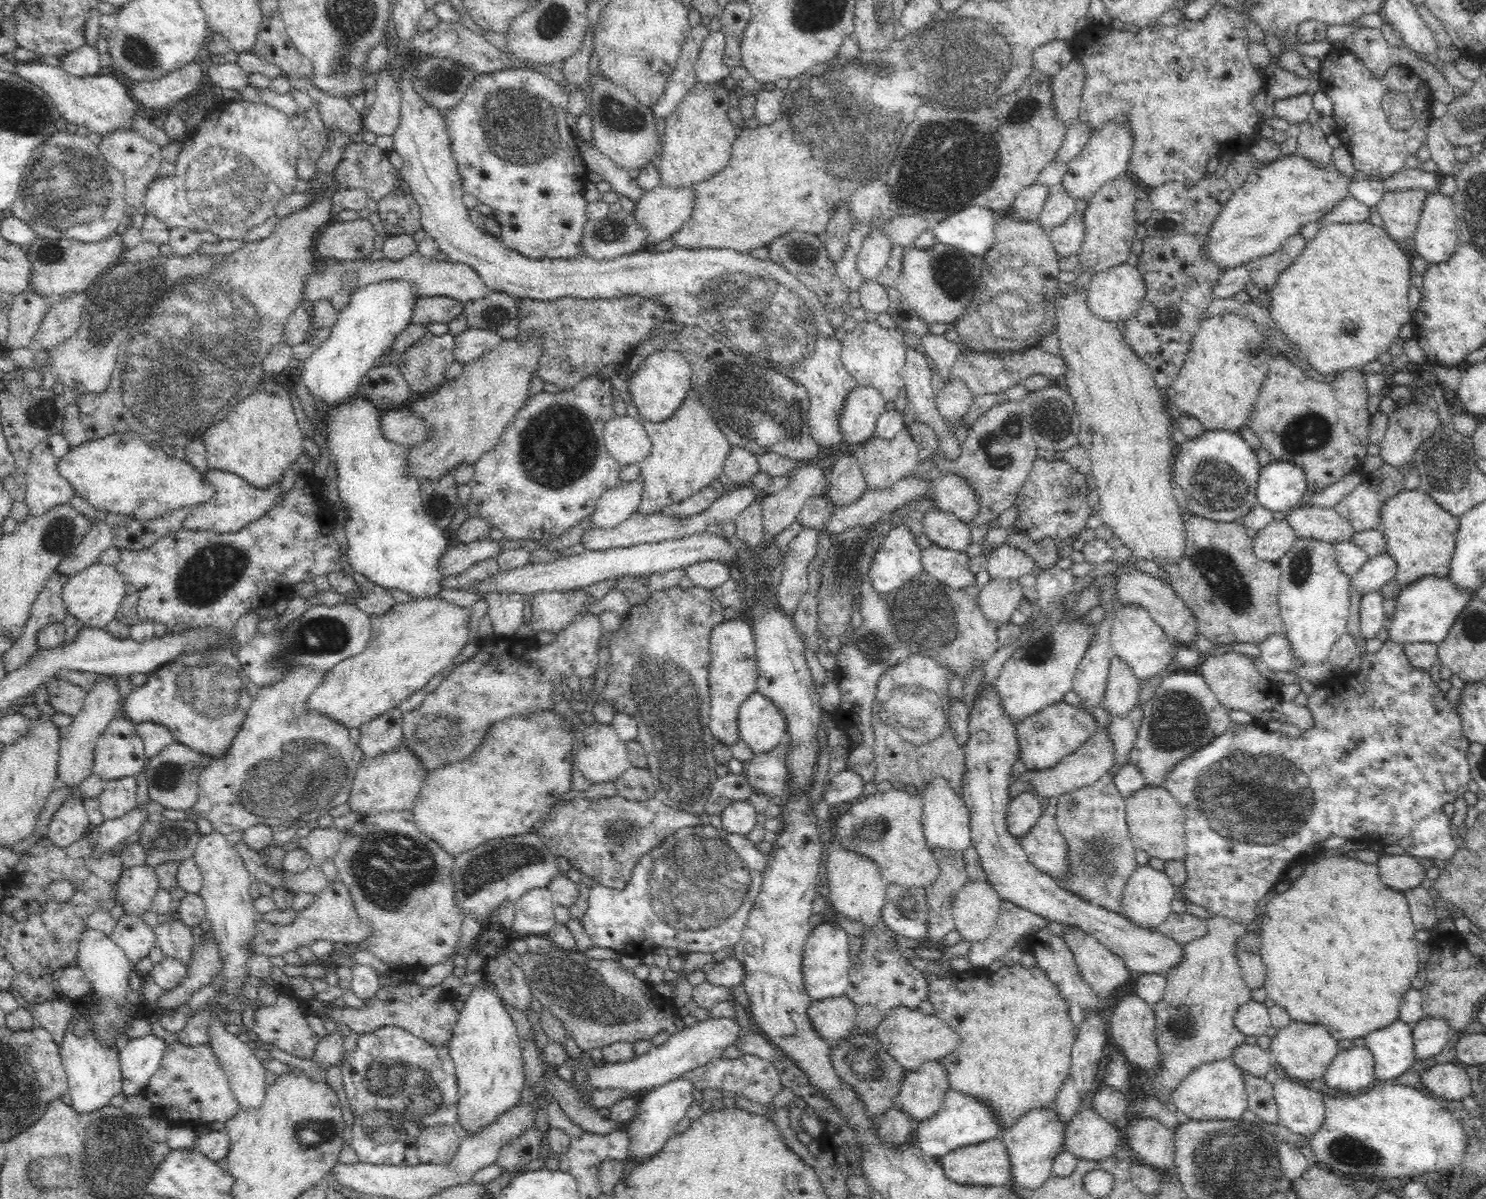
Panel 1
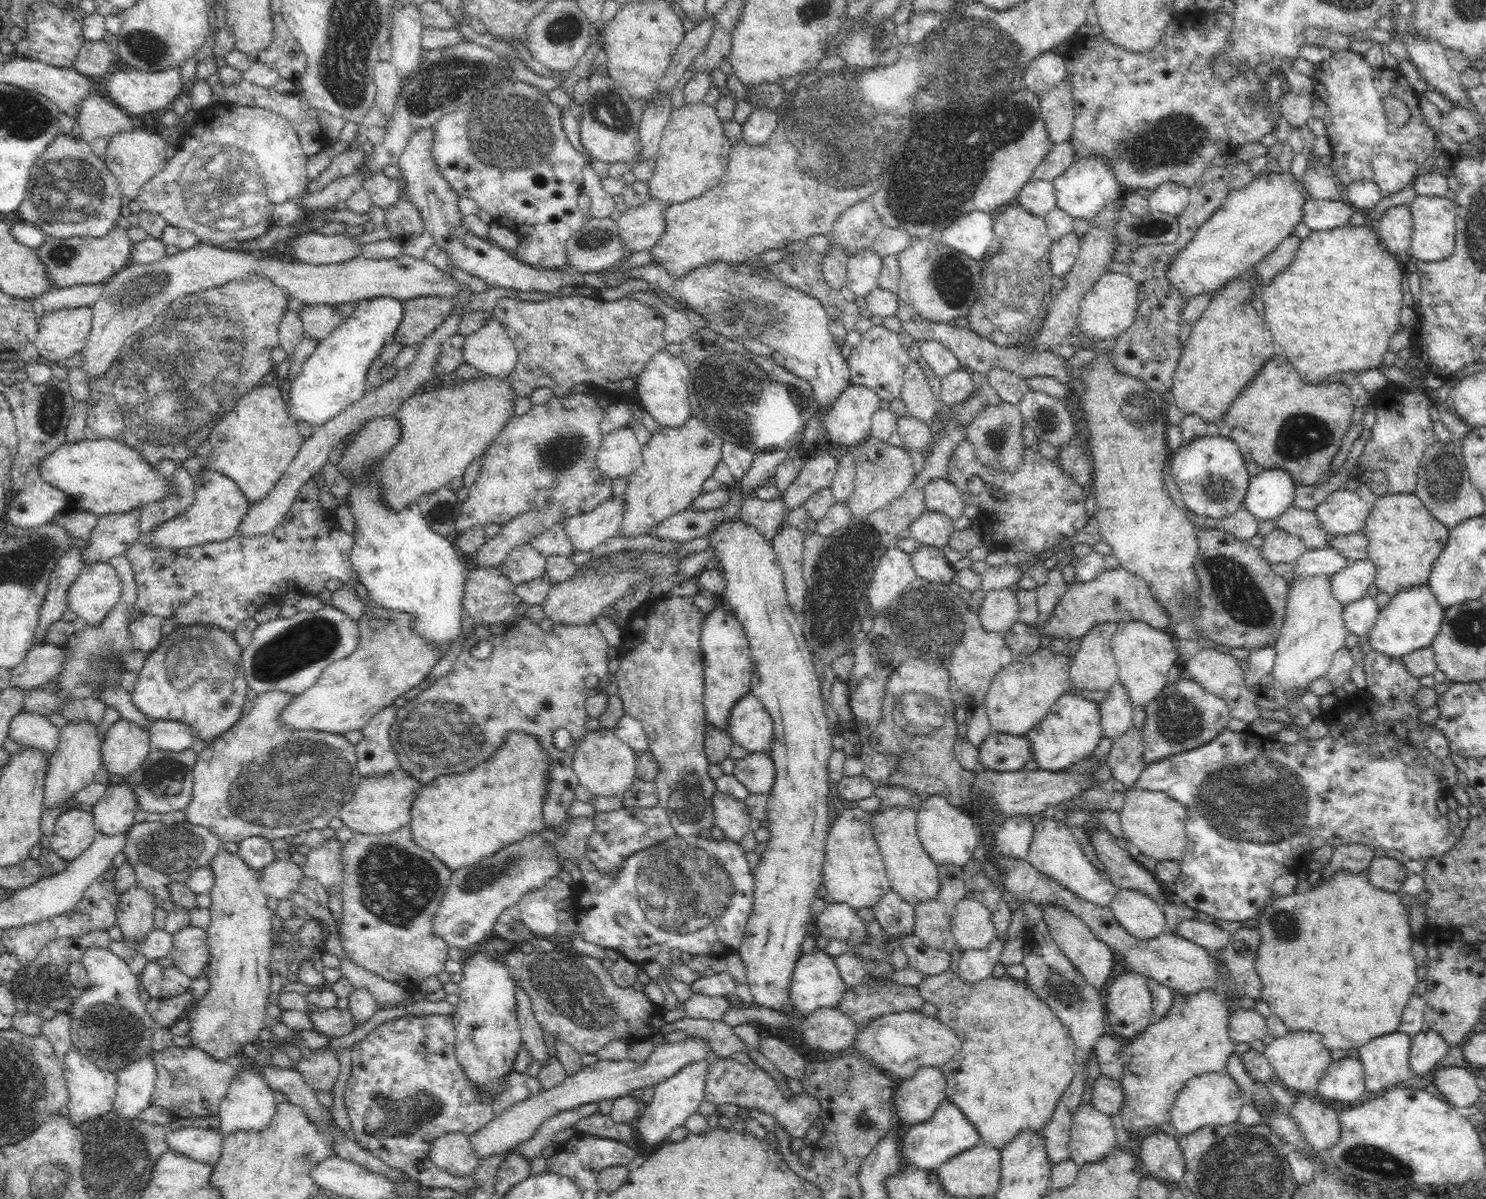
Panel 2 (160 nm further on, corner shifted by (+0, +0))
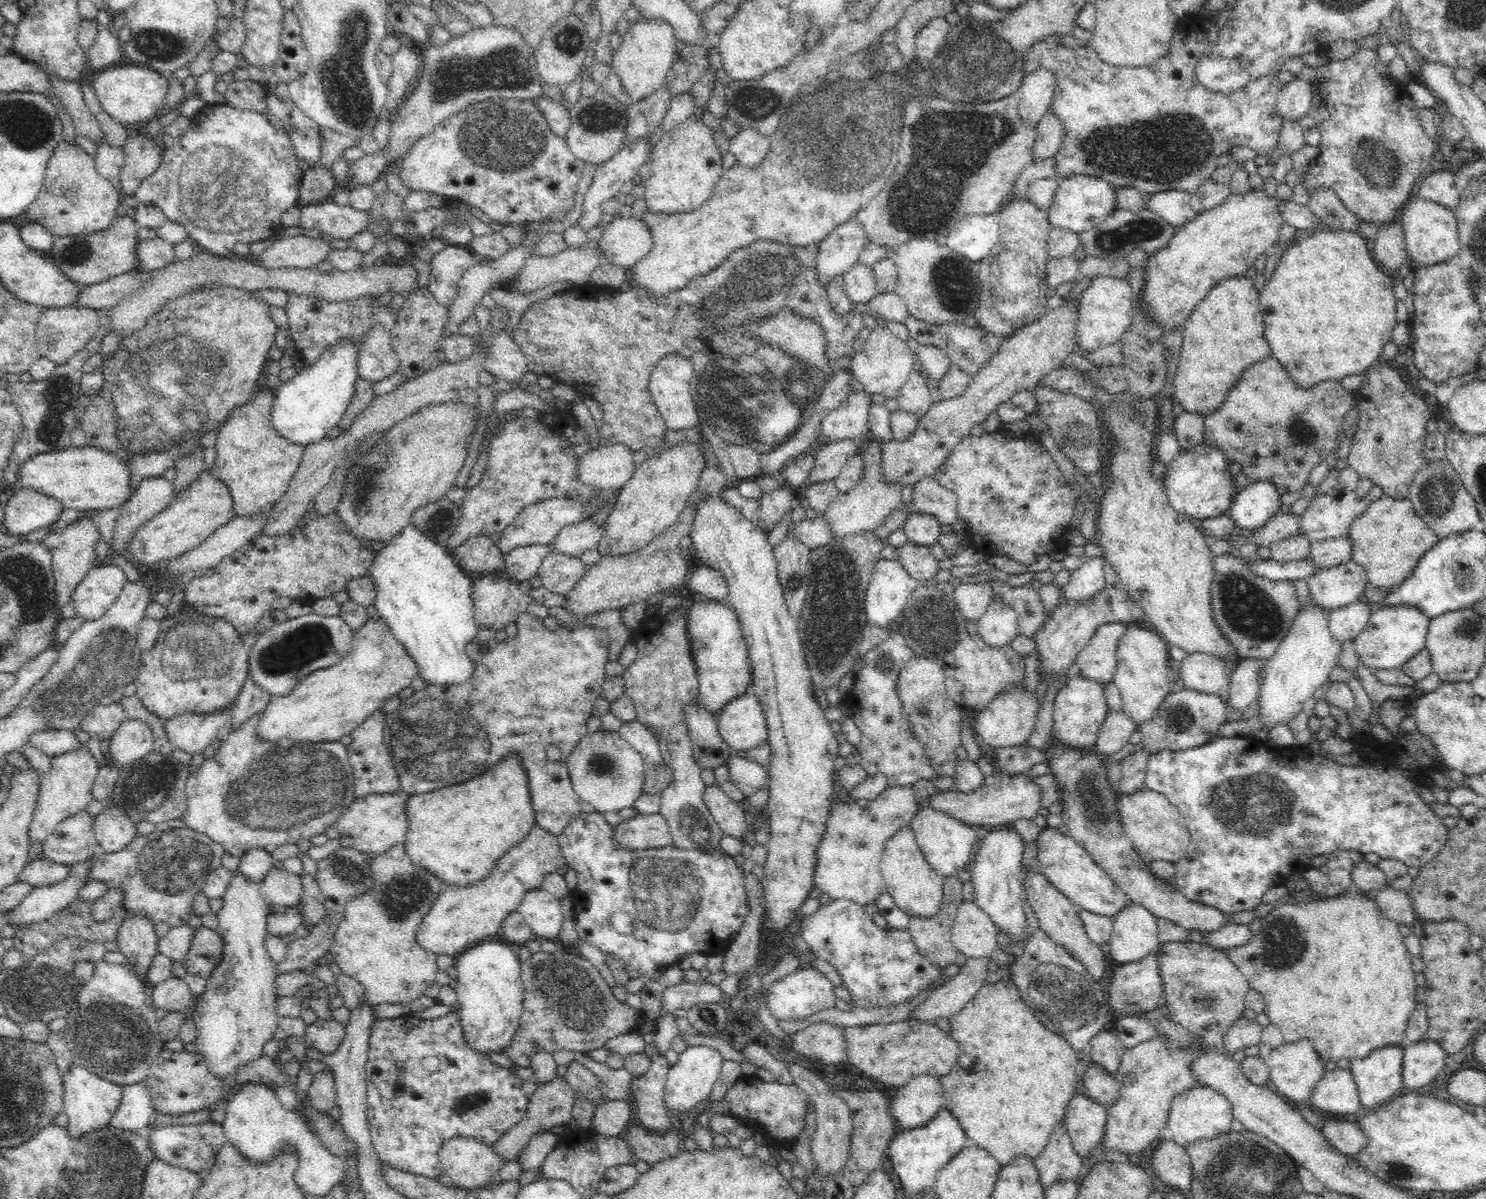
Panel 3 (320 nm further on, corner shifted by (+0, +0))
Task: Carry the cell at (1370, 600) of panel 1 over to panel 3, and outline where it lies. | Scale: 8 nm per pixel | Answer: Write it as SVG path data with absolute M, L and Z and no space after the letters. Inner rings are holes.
M1360 601L1332 610L1328 621L1330 634L1338 643L1353 641L1366 629L1371 614L1368 604Z

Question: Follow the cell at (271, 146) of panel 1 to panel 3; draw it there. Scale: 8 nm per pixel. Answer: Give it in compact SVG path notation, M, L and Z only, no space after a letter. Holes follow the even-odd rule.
M227 103L222 105L206 104L205 107L189 119L190 128L174 142L174 146L164 149L162 162L160 162L158 170L150 174L150 176L147 176L135 190L135 196L138 202L160 208L160 210L164 212L167 220L184 227L192 242L195 242L199 248L209 251L214 256L233 258L236 256L234 246L238 243L250 245L254 242L274 238L283 228L281 224L282 213L290 210L292 206L297 205L301 178L304 172L298 166L301 160L299 160L296 155L296 150L290 141L290 135L286 133L282 124L280 124L279 128L276 128L271 125L263 115L264 114L252 110L236 109L229 106Z

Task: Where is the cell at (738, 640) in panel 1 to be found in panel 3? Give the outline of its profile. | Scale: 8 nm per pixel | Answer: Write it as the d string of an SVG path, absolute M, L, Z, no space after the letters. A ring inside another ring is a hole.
M694 602L687 610L686 635L690 639L698 679L698 703L717 717L733 698L751 691L752 667L736 614L723 602Z

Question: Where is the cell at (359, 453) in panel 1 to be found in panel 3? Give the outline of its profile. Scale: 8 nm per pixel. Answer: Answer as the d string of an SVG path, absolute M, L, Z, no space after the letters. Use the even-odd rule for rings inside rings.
M410 522L398 536L394 536L383 545L380 551L368 554L368 557L372 556L373 560L367 576L370 576L376 585L375 607L398 643L402 643L406 653L414 659L418 667L417 676L426 680L429 685L439 684L440 686L462 684L470 680L474 672L474 663L466 653L466 647L474 641L474 638L477 638L479 632L479 627L473 618L474 579L467 576L444 544L436 544L434 540L424 536L413 522Z

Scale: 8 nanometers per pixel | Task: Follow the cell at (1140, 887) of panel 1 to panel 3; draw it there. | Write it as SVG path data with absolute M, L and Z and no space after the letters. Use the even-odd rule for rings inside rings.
M1129 901L1126 908L1111 919L1113 933L1108 939L1107 950L1116 962L1138 962L1159 948L1158 918L1142 905Z

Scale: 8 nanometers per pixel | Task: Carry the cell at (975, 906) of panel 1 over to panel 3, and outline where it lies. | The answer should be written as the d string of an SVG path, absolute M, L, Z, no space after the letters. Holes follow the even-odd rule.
M963 901L951 928L952 943L967 958L986 958L997 948L999 928L974 901Z

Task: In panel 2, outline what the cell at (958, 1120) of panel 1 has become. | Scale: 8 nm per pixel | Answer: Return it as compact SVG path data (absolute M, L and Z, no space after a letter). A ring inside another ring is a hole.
M946 1098L930 1120L910 1126L910 1130L902 1138L900 1155L903 1164L909 1164L918 1170L936 1171L938 1166L948 1162L953 1156L978 1143L980 1143L978 1131L970 1125L962 1111Z

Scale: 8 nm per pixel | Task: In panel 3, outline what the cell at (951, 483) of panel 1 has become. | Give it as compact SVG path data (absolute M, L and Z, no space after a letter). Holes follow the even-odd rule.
M933 476L922 478L913 486L909 510L931 514L939 523L951 525L957 520L957 496L944 488Z

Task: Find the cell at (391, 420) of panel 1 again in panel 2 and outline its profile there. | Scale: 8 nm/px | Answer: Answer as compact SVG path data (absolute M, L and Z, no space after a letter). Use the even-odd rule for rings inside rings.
M380 416L369 419L358 429L350 446L344 449L336 464L338 470L345 476L350 472L362 470L370 458L382 456L387 453L397 442L401 435L401 424L395 416Z

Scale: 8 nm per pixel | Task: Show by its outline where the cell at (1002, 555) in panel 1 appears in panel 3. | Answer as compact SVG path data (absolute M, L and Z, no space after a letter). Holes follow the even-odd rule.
M989 580L984 584L960 584L956 586L950 598L953 607L964 620L978 622L994 600L992 581Z

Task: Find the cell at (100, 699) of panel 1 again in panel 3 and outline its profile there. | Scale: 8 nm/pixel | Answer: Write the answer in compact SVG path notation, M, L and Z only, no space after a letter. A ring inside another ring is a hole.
M86 743L82 744L82 748L76 752L52 757L52 768L48 772L40 774L39 797L28 831L30 845L37 842L43 843L54 832L58 822L62 822L64 818L68 818L80 810L86 810L88 803L93 799L92 785L99 769L100 766L88 751Z

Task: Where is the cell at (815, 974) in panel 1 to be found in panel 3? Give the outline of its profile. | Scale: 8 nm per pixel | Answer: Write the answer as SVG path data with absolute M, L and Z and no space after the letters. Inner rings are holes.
M799 967L795 972L769 985L766 1008L776 1020L796 1022L796 1020L808 1018L821 1010L834 1007L836 1000L834 986L827 977L814 967Z

